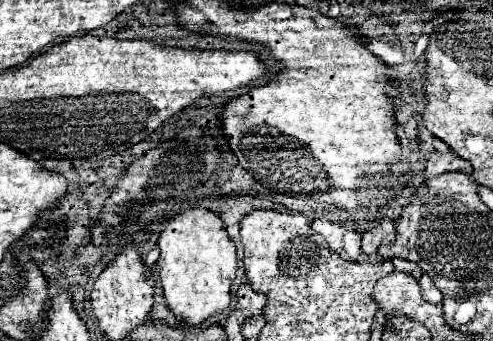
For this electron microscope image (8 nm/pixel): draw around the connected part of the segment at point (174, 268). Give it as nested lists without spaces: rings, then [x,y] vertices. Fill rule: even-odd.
[[[187,209],[177,213],[161,231],[161,257],[157,261],[167,305],[177,319],[199,325],[211,315],[227,311],[231,303],[231,283],[235,279],[235,243],[229,239],[221,217],[209,209]]]

